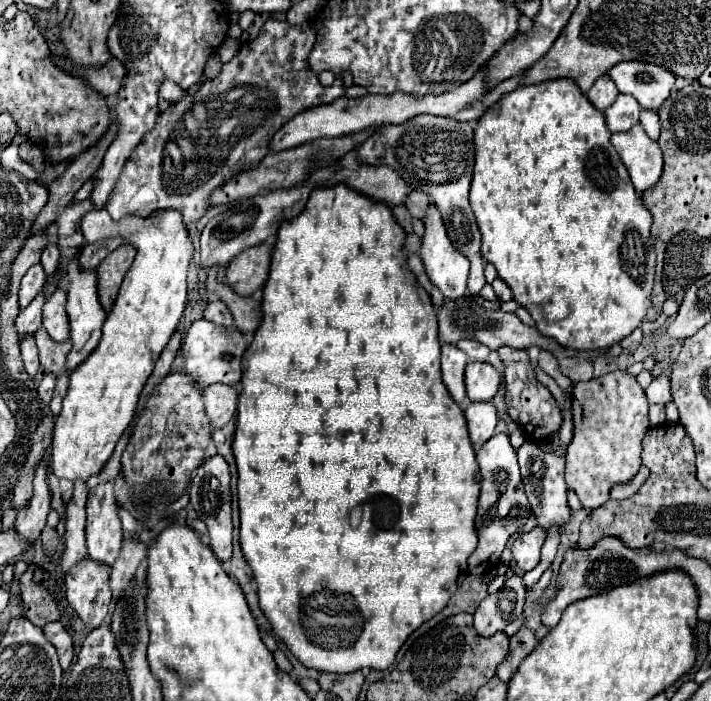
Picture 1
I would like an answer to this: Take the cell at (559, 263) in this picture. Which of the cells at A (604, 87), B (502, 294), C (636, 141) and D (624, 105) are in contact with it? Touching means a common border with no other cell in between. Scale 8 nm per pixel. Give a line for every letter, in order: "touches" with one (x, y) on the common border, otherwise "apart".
A: touches (592, 104)
B: touches (506, 285)
C: touches (623, 164)
D: touches (606, 124)

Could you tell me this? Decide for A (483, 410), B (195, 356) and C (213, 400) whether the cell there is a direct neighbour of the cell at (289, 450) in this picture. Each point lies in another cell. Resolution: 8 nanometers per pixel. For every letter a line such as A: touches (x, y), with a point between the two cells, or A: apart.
A: touches (468, 430)
B: touches (241, 365)
C: touches (238, 398)

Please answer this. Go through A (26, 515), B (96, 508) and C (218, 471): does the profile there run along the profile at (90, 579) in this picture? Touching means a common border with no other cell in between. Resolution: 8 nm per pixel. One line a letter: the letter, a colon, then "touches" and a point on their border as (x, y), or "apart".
A: apart
B: touches (98, 561)
C: apart

